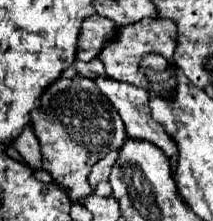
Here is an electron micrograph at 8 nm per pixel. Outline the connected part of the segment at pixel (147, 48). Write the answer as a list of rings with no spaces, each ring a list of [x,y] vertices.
[[[145,18],[137,24],[129,24],[129,26],[119,28],[119,36],[115,40],[111,40],[109,44],[105,44],[105,48],[99,54],[99,60],[105,64],[105,70],[113,80],[139,86],[141,58],[145,54],[161,54],[169,64],[173,64],[175,46],[177,46],[177,26],[173,24],[173,20]]]

